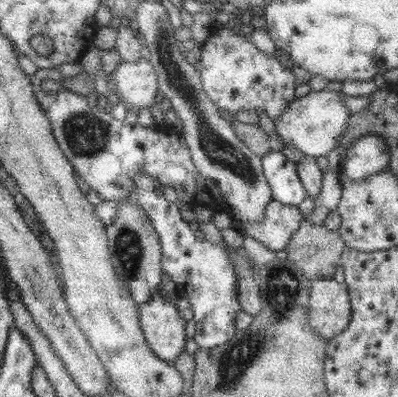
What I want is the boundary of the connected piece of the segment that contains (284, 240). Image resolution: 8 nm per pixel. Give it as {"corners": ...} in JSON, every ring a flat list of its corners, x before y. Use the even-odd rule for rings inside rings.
{"corners":[[275,199,269,202,268,212,267,221,246,223,244,229,237,228,273,252,284,250,306,218,298,206,285,205]]}

